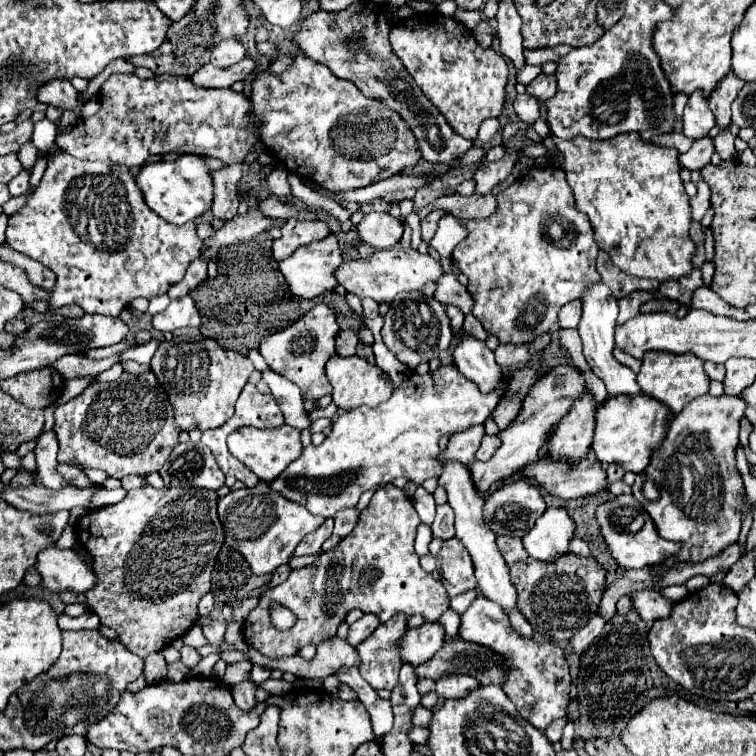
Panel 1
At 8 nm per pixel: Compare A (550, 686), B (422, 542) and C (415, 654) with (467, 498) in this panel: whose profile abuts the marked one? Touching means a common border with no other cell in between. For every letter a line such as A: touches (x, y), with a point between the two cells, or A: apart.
A: touches (496, 602)
B: apart
C: apart

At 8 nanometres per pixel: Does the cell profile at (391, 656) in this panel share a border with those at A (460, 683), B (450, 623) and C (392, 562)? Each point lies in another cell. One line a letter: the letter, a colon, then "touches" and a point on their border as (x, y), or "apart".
A: apart
B: apart
C: touches (393, 617)

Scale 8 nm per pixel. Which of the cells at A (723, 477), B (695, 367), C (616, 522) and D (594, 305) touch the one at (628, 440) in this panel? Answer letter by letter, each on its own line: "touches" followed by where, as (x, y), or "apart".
A: touches (658, 448)
B: touches (659, 401)
C: apart
D: touches (625, 394)

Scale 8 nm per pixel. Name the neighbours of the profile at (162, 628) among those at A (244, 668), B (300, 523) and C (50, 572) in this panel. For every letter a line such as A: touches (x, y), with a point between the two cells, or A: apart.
A: apart
B: touches (220, 521)
C: touches (96, 583)

